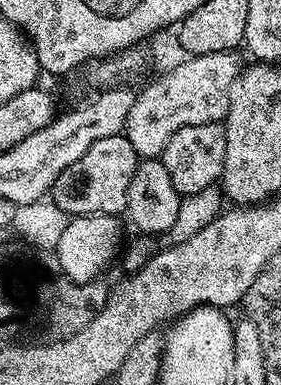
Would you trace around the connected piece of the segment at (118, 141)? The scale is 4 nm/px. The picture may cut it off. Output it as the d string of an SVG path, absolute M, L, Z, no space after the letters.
M126 135L110 136L101 138L73 162L73 166L65 166L61 174L57 174L57 182L53 182L49 199L68 217L76 216L96 216L105 214L106 216L119 216L126 213L127 199L129 198L129 182L133 182L133 170L137 170L141 157L133 150L133 142L129 142Z

